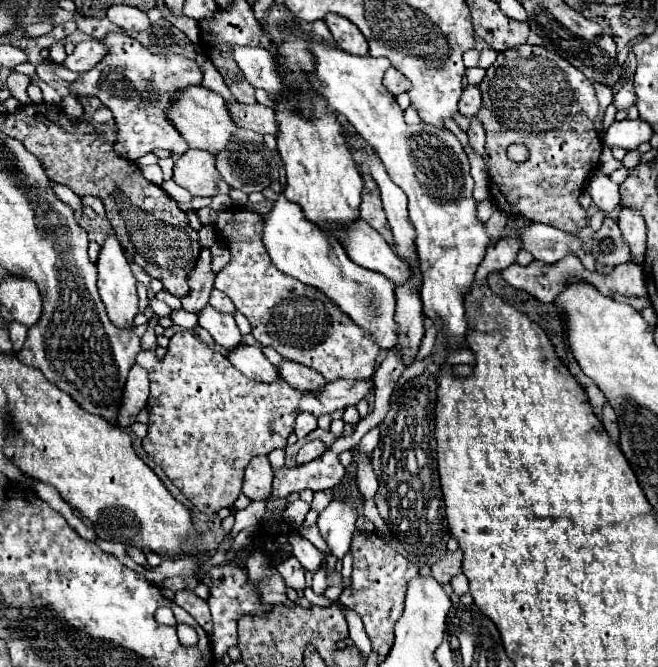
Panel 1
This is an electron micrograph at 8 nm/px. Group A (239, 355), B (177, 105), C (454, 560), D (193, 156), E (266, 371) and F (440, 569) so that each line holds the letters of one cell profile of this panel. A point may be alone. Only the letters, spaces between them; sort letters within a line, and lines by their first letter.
A E
B
C F
D

